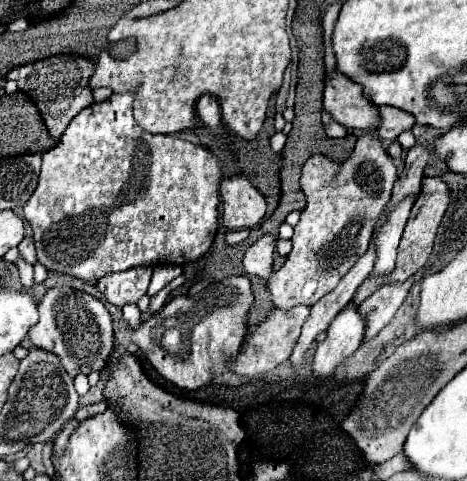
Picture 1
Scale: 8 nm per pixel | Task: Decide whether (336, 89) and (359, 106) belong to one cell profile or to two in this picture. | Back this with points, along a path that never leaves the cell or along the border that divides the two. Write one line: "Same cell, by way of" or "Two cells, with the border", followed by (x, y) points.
Same cell, by way of (349, 101)

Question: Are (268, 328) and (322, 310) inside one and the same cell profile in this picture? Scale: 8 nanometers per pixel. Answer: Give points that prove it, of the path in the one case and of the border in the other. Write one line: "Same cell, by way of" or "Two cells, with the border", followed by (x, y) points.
Two cells, with the border (289, 359), (291, 353), (293, 352), (293, 349), (295, 348), (295, 345), (298, 343), (302, 326), (304, 325), (306, 318), (309, 316), (309, 307)

